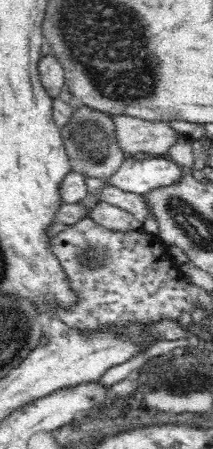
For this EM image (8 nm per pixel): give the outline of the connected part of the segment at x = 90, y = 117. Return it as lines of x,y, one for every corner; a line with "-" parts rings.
88,106
80,107
69,124
61,128
61,136
70,158
71,169
82,173
86,177
98,178
100,180
111,177
120,169
126,155
118,148
116,139
112,136
114,126
112,119
104,112
92,111

